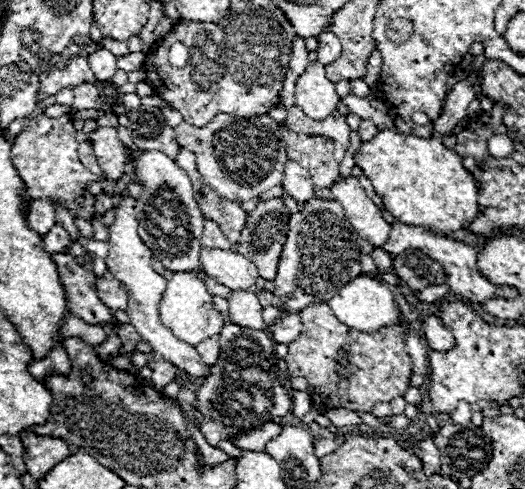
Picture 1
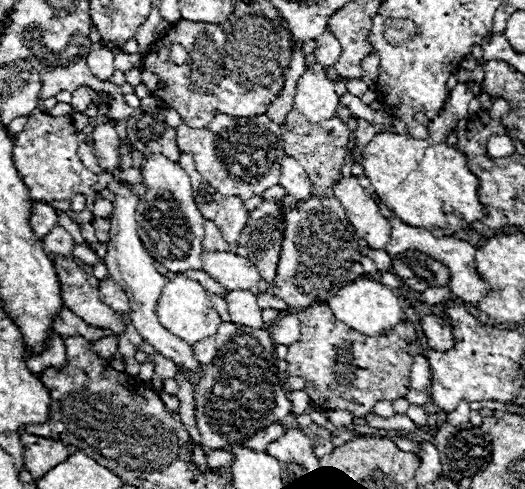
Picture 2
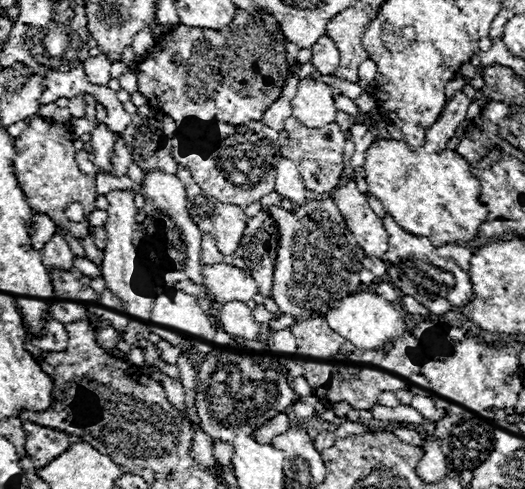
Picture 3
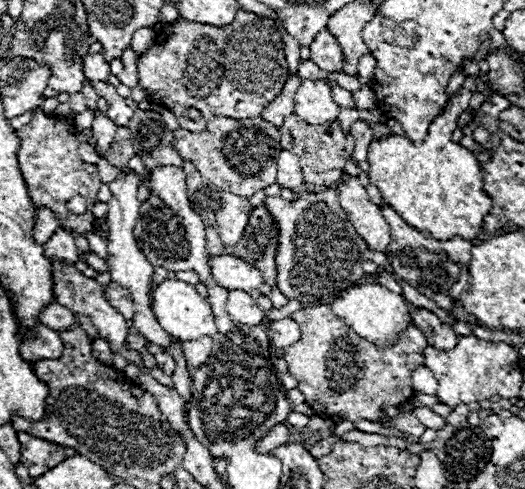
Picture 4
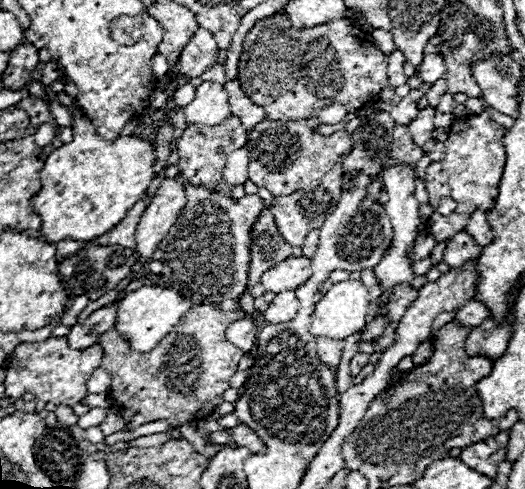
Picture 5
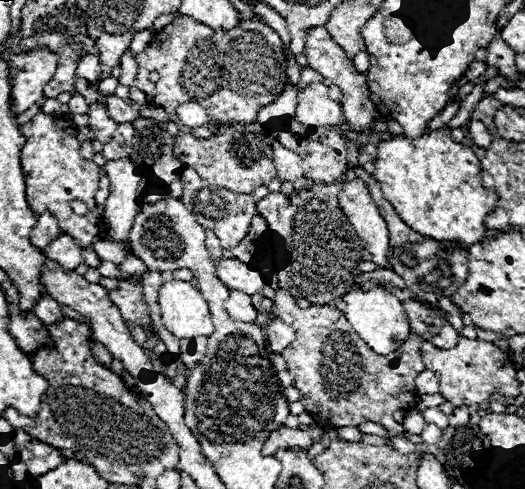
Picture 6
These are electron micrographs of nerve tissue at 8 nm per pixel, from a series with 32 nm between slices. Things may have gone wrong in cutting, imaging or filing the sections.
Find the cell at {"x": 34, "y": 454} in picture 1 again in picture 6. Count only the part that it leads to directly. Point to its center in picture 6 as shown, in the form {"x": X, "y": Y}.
{"x": 41, "y": 458}

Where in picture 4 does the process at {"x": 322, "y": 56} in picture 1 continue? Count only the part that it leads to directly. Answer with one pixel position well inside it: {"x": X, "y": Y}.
{"x": 325, "y": 51}

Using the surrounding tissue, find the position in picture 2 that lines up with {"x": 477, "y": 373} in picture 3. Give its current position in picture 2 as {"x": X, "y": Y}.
{"x": 480, "y": 364}

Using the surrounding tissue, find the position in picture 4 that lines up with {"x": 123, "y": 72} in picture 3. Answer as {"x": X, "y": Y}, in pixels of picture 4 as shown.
{"x": 125, "y": 67}

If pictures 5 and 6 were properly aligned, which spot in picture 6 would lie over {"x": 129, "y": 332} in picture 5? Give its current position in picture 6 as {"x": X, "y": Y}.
{"x": 395, "y": 332}

